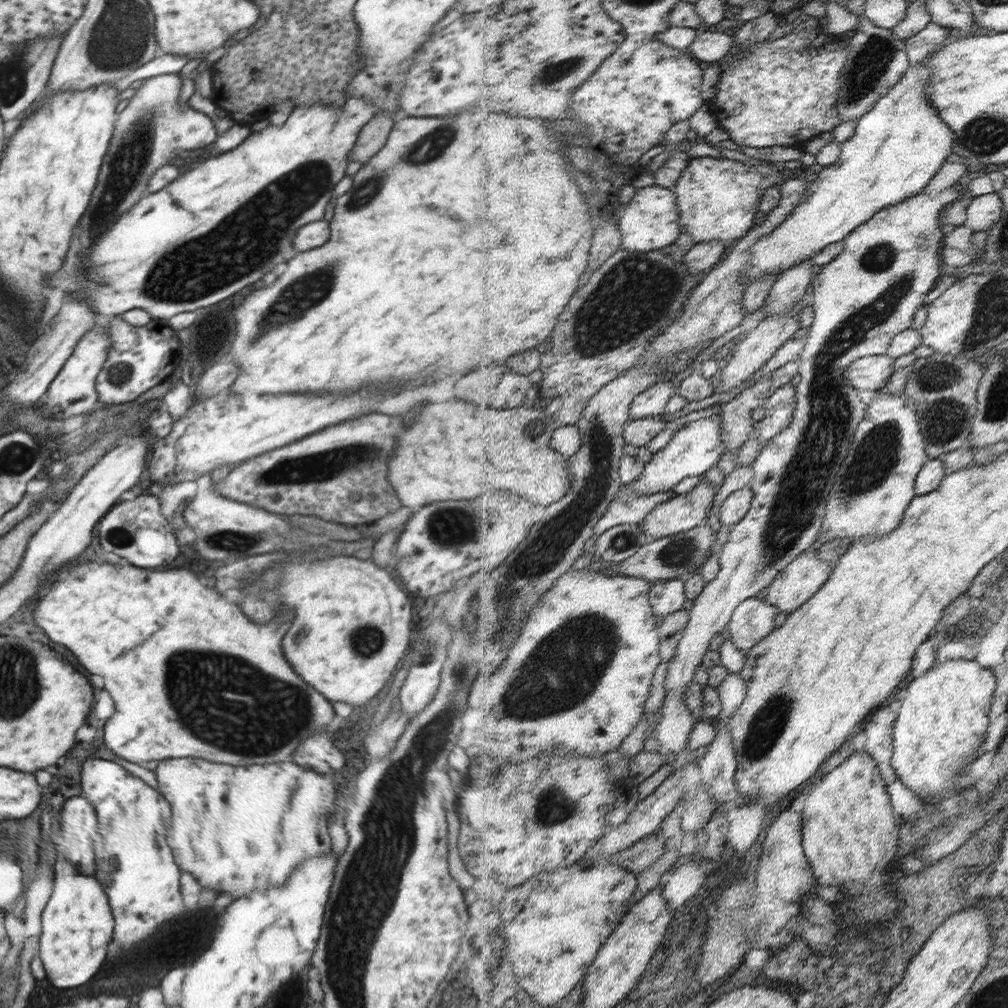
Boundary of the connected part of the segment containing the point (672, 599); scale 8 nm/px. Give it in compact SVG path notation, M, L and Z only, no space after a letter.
M682 578L653 581L651 596L655 613L665 619L670 614L684 609L684 604L689 599L687 581Z

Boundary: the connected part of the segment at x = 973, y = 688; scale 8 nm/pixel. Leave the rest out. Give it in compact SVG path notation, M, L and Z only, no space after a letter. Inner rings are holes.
M969 658L948 659L938 665L934 664L909 684L896 723L893 763L900 779L925 801L929 810L930 798L946 798L946 792L952 788L952 780L956 780L958 772L964 776L966 765L978 758L978 750L981 750L982 743L985 742L986 727L990 723L990 707L996 685L994 671Z

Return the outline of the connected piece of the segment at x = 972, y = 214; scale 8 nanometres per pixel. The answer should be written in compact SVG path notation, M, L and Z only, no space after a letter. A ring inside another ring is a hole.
M991 192L974 197L966 212L966 226L972 228L974 234L978 231L989 231L1000 220L1002 201L999 193Z

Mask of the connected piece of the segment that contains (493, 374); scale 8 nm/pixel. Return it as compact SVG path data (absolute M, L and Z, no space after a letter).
M508 364L477 367L462 375L454 394L473 404L490 404L498 409L523 407L535 382L531 375L518 373Z

